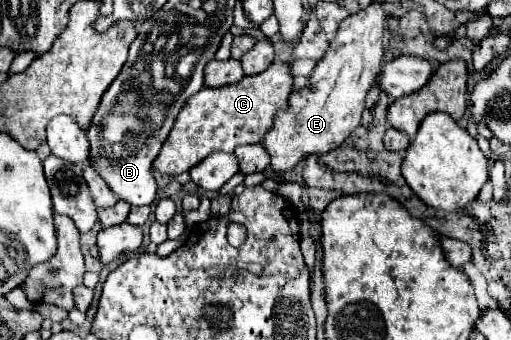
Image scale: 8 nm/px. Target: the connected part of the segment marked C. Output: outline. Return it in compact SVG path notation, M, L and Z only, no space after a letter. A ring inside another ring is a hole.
M273 62L265 72L245 76L237 84L203 88L199 94L191 96L179 112L179 118L175 120L175 126L171 128L171 134L153 166L161 174L175 176L191 170L213 152L231 154L241 144L261 142L263 134L273 126L275 112L287 110L289 106L289 96L293 92L293 76L289 68L291 66L287 62Z

